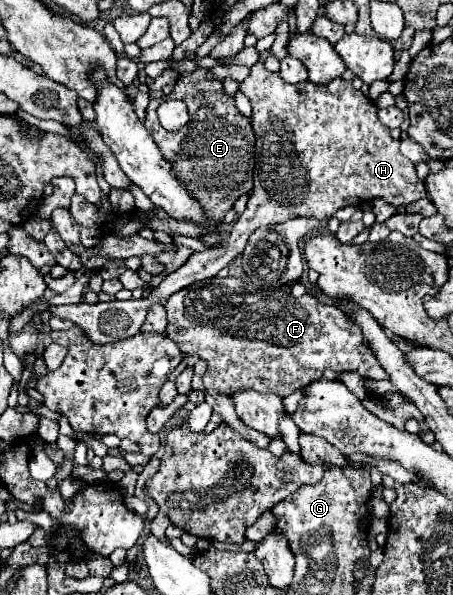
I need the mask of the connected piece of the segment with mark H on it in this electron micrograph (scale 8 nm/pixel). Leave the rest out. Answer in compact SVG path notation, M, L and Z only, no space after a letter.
M258 60L252 68L248 78L240 84L240 92L248 96L252 104L252 116L250 124L256 136L256 166L254 166L254 188L250 192L248 206L244 214L238 218L238 222L232 228L232 234L226 242L226 250L204 250L194 252L190 260L180 266L174 274L166 276L158 288L150 292L150 296L140 300L112 300L112 302L98 302L98 304L72 304L72 306L52 306L48 312L62 320L72 320L76 326L84 330L86 336L94 344L108 344L118 342L124 338L132 338L140 332L140 326L146 320L150 304L164 302L168 296L172 296L176 290L182 290L198 280L206 280L210 276L216 276L224 266L228 266L230 260L234 260L246 246L248 236L258 226L272 226L286 222L288 218L296 216L314 216L314 218L326 218L334 214L336 210L344 206L360 206L362 202L384 198L392 206L406 206L414 200L420 200L426 196L424 184L416 176L416 166L404 158L398 150L400 140L394 140L390 136L390 130L378 120L378 108L372 104L370 98L366 98L360 90L352 88L352 82L346 82L342 78L336 78L328 84L314 84L310 80L298 82L298 84L286 84L276 72L270 72L264 68L262 60Z

